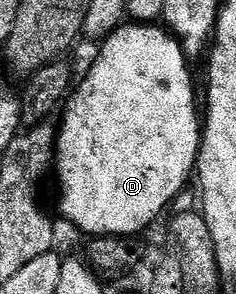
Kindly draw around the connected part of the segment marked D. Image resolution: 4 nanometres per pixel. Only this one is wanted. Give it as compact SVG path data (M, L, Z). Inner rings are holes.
M123 24L117 30L113 30L111 34L101 43L102 51L98 54L98 59L90 66L90 71L86 74L86 79L82 83L77 83L76 89L69 95L68 101L65 103L64 111L66 115L62 118L62 127L59 125L56 130L56 178L58 174L58 182L62 185L62 214L75 226L78 230L83 230L84 233L90 234L89 236L138 236L141 230L146 230L162 213L166 210L166 205L181 192L186 186L186 181L192 178L198 165L198 150L202 147L202 128L203 123L200 121L200 106L194 103L194 78L190 75L188 59L182 50L182 44L178 41L177 37L169 29L163 28L158 24Z

